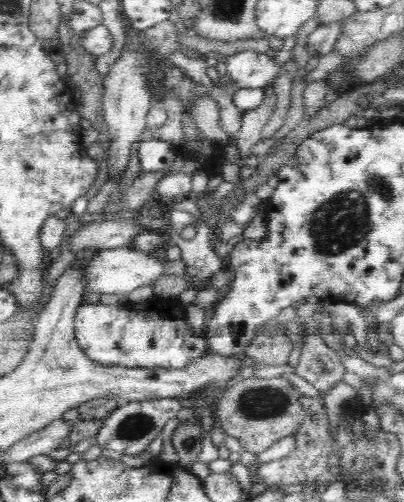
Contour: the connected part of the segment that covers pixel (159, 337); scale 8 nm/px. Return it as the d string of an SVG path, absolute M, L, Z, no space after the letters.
M169 293L168 296L154 294L147 300L138 303L132 301L120 304L102 304L102 302L84 302L78 307L75 316L75 340L80 349L88 355L88 358L104 365L122 365L135 368L181 368L188 364L188 360L206 353L207 346L204 337L196 336L192 331L192 324L188 324L188 307L184 308L184 300L180 296Z

